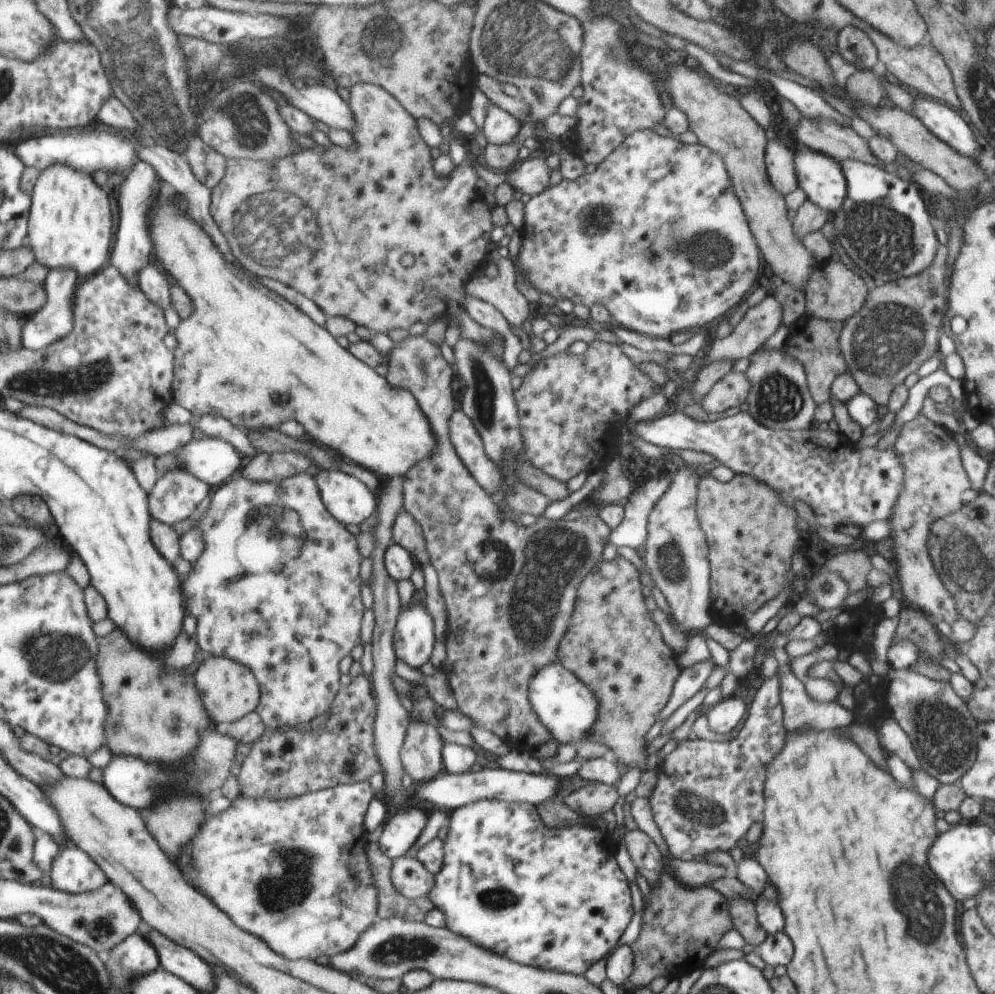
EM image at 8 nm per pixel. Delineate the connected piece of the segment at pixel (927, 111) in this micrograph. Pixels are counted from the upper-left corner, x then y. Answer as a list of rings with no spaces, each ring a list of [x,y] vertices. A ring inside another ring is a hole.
[[[917,98],[912,100],[911,114],[915,115],[936,137],[944,143],[948,143],[957,154],[973,159],[977,154],[977,142],[973,138],[971,128],[959,118],[959,114],[943,106],[941,101],[923,100]]]

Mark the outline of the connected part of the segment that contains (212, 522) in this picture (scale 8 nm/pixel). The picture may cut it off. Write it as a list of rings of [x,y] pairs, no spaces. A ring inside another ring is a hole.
[[[305,473],[287,477],[281,482],[252,481],[239,474],[218,488],[211,498],[208,509],[198,516],[198,519],[199,526],[202,528],[204,534],[205,550],[192,564],[193,570],[189,573],[187,580],[182,581],[181,594],[184,595],[187,615],[196,620],[195,639],[198,641],[199,648],[208,655],[232,658],[249,667],[256,674],[262,690],[260,705],[256,708],[256,711],[265,721],[267,728],[307,726],[313,718],[317,718],[317,716],[321,716],[325,712],[330,712],[333,701],[336,700],[340,688],[344,683],[344,680],[341,678],[339,664],[341,664],[341,660],[345,658],[345,655],[351,654],[353,646],[362,644],[361,620],[363,620],[363,614],[365,614],[365,598],[361,598],[359,566],[361,566],[361,560],[365,560],[366,558],[363,558],[359,554],[357,531],[355,528],[351,528],[350,525],[343,526],[335,516],[331,516],[328,507],[325,506],[316,478],[311,476],[311,474]],[[251,540],[253,540],[253,546],[263,546],[263,540],[265,540],[263,552],[277,552],[277,558],[273,558],[273,562],[261,562],[261,566],[253,566],[253,570],[257,570],[257,574],[261,574],[261,570],[265,570],[267,576],[253,576],[251,568],[247,566],[247,564],[251,564],[251,554],[253,554]]]

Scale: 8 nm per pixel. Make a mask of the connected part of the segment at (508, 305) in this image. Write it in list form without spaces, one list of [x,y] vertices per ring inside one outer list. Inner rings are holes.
[[[491,240],[486,246],[487,254],[486,260],[490,260],[498,270],[497,276],[490,279],[486,277],[483,272],[476,272],[464,285],[465,296],[473,297],[491,304],[502,315],[503,318],[510,324],[510,326],[520,326],[521,322],[529,319],[529,302],[517,291],[514,284],[514,266],[512,260],[508,256],[500,257],[497,253],[499,245],[493,243]]]

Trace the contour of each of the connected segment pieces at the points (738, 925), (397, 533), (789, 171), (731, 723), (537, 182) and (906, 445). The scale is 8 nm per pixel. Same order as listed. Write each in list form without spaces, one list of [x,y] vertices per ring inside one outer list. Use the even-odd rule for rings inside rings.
[[[733,899],[729,902],[729,911],[733,920],[732,928],[737,930],[749,946],[756,949],[768,934],[758,930],[754,905],[747,899]]]
[[[401,512],[396,514],[392,524],[392,544],[404,547],[411,551],[419,562],[429,563],[427,546],[425,544],[422,528],[420,524],[408,513]]]
[[[777,140],[768,142],[764,153],[765,166],[768,167],[768,179],[781,194],[789,194],[795,190],[795,159],[793,152],[779,144]]]
[[[728,696],[704,710],[704,715],[711,732],[725,734],[747,720],[748,710],[739,698]]]
[[[536,152],[520,161],[514,170],[507,170],[506,182],[513,188],[527,196],[538,195],[549,186],[548,168],[545,154]]]
[[[921,414],[900,426],[893,448],[897,450],[905,468],[905,484],[893,516],[887,520],[890,537],[893,539],[893,563],[897,571],[896,591],[900,600],[915,606],[934,624],[953,624],[963,617],[957,597],[944,587],[940,571],[933,566],[928,555],[928,536],[932,524],[948,517],[956,510],[975,503],[978,490],[973,490],[972,481],[960,459],[960,447],[953,434],[941,425],[935,425]]]

